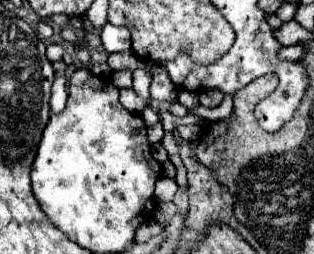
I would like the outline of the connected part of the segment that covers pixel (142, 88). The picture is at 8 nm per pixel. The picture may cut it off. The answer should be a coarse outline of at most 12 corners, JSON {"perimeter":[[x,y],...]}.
{"perimeter":[[132,71],[134,89],[144,101],[150,99],[150,75]]}

